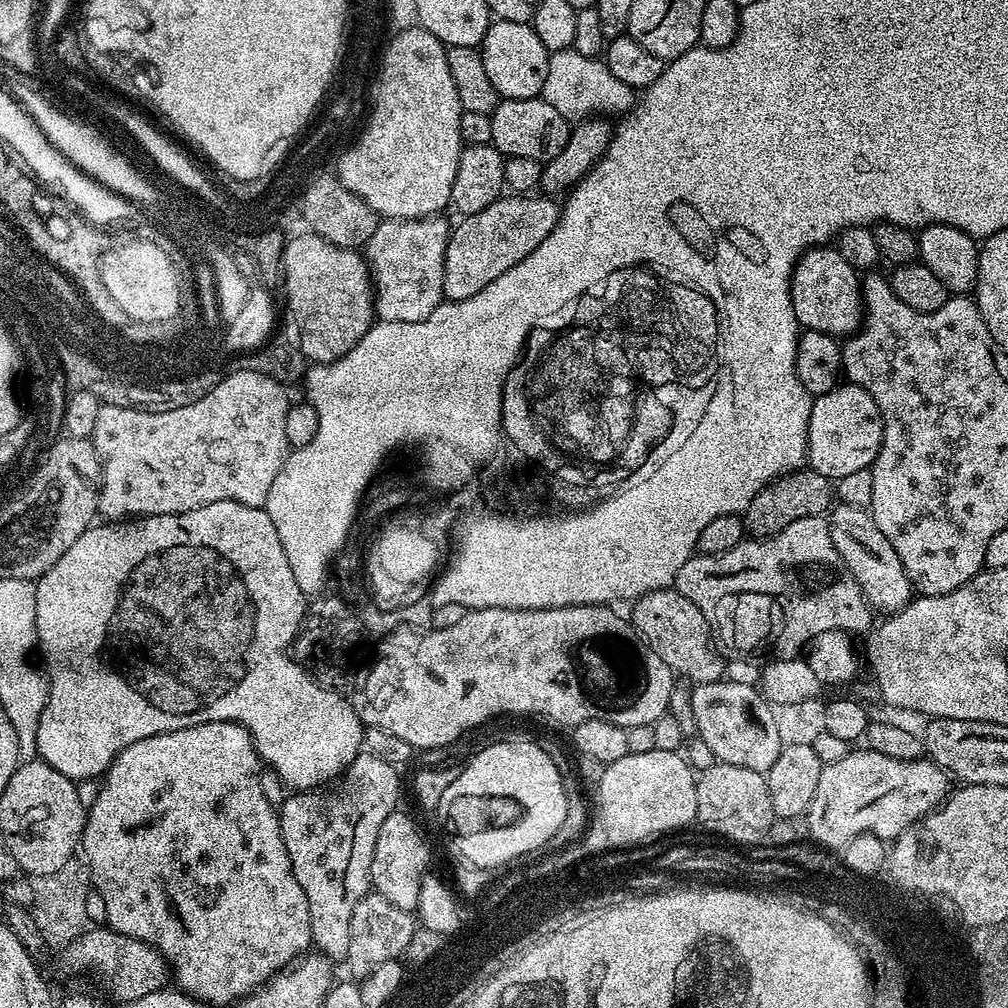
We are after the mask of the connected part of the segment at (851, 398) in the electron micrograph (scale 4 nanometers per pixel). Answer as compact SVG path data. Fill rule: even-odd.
M841 382L834 390L813 399L808 423L807 467L827 480L841 480L846 474L871 468L880 453L883 437L884 419L874 398L862 386Z

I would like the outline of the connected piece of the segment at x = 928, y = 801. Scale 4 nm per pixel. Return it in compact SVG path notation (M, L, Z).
M849 750L846 758L833 764L825 764L818 778L818 787L806 813L808 832L813 841L823 849L842 850L858 834L874 834L885 842L895 841L896 837L914 822L924 819L928 813L940 807L950 795L949 773L944 772L927 758L899 760L869 750Z

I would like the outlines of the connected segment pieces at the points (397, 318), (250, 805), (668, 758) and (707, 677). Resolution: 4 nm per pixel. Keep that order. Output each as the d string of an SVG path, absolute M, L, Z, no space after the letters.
M443 215L421 220L385 220L376 225L366 245L366 259L374 285L374 312L386 322L422 322L445 299L442 286L450 224Z
M206 722L198 726L190 726L182 730L174 730L173 732L163 732L157 736L150 738L142 738L142 742L134 742L130 746L126 746L126 750L122 750L114 758L114 762L104 773L102 777L102 787L99 789L97 798L94 799L94 804L87 809L84 817L84 832L80 835L80 848L82 852L88 855L86 865L91 873L91 883L94 885L95 891L102 894L102 899L106 901L106 924L107 927L113 928L115 932L126 934L130 938L138 938L142 942L152 945L157 948L162 955L164 961L170 969L171 979L176 980L175 987L186 995L192 996L195 1000L200 1000L206 1006L212 1004L228 1004L235 1005L236 1001L255 992L256 989L268 983L273 976L278 972L284 971L297 958L305 955L309 951L312 944L312 931L310 930L310 906L306 902L306 894L302 890L302 886L298 886L298 878L294 878L294 870L290 866L290 858L286 854L286 846L282 842L282 830L280 829L280 818L277 809L266 800L266 795L262 792L260 785L260 775L262 773L262 761L260 755L256 752L256 747L252 741L252 736L241 724L234 722Z
M661 748L650 750L650 754L628 754L618 758L618 762L607 765L600 776L600 801L598 807L604 812L610 835L620 843L649 838L659 841L661 836L675 824L682 824L696 816L697 773L688 765L680 752L667 752Z
M675 587L659 588L641 596L631 605L630 623L651 648L666 662L677 677L685 676L693 685L721 679L725 675L724 660L712 649L714 633L702 610L690 602Z

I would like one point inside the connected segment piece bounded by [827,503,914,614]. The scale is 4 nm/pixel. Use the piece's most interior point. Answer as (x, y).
(866, 552)

